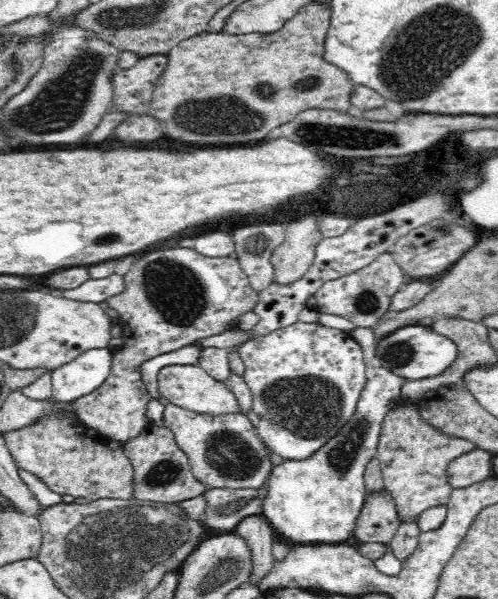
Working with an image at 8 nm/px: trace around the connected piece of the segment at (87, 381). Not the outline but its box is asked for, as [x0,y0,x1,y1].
[51,349,114,403]

